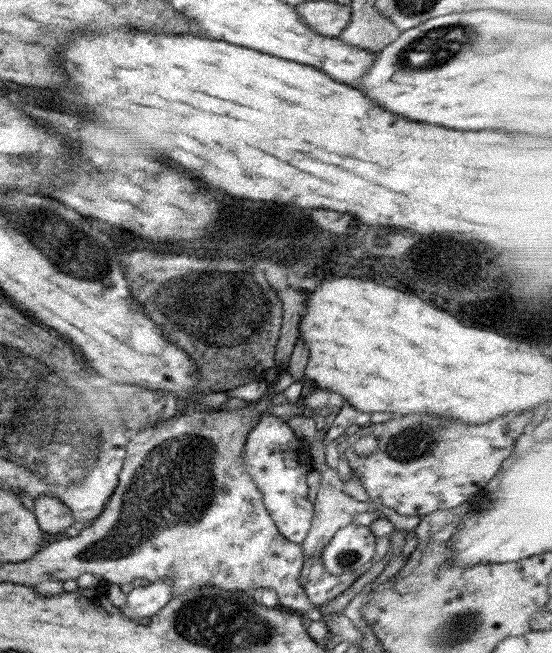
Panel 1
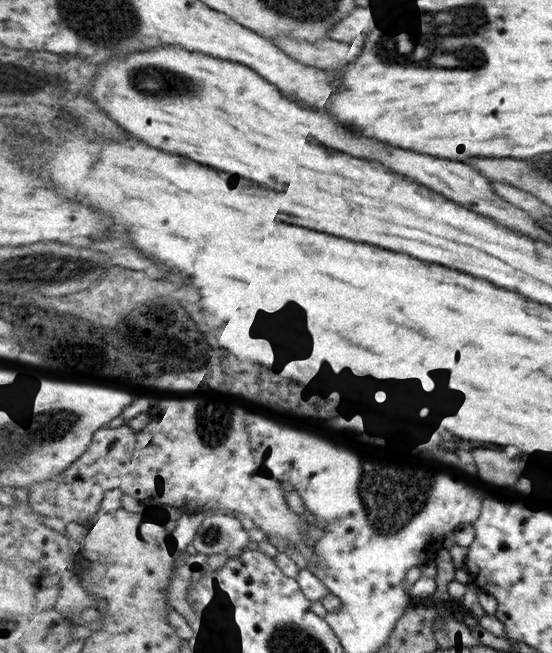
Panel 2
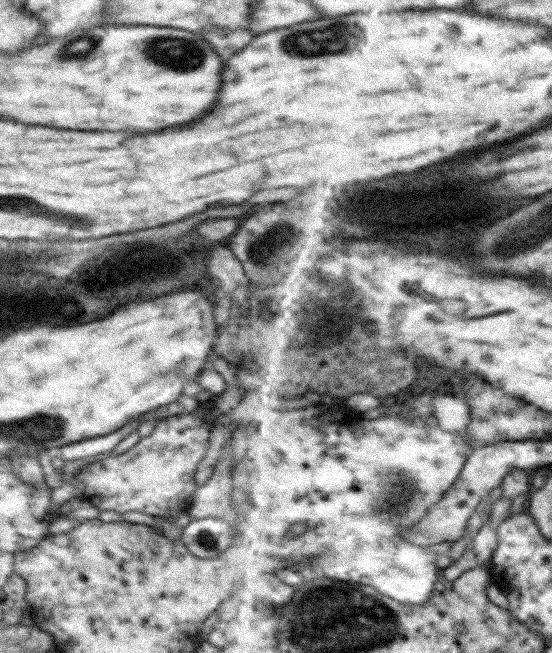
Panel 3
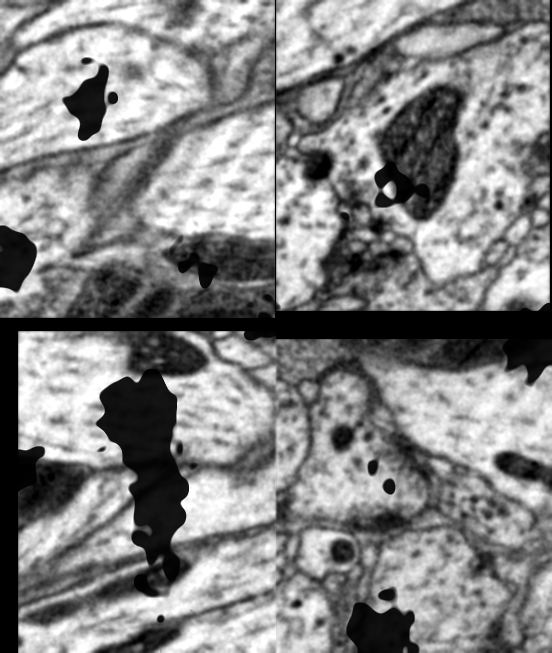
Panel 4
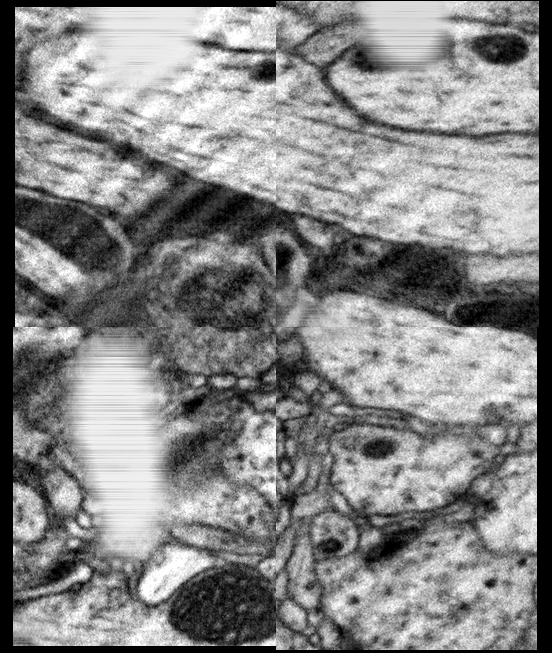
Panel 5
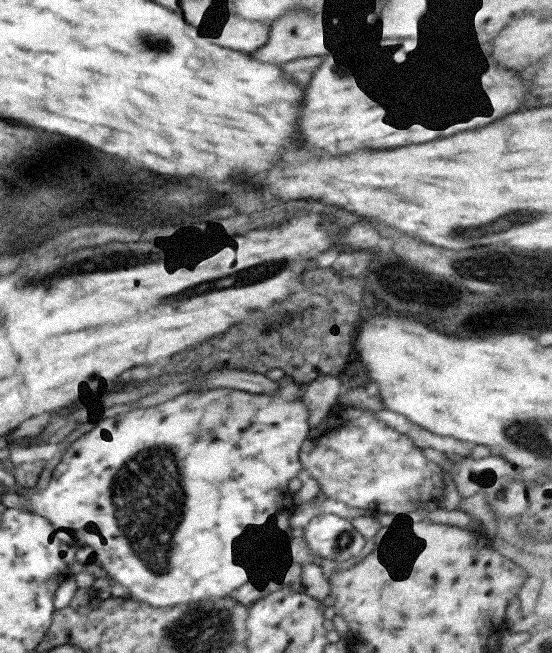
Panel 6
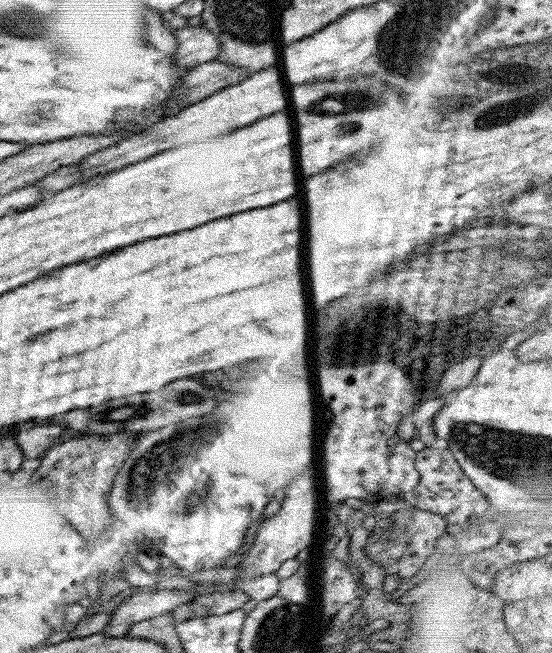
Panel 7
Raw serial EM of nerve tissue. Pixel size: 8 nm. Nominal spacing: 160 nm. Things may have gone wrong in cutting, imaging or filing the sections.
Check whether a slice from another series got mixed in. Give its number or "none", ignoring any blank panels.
none

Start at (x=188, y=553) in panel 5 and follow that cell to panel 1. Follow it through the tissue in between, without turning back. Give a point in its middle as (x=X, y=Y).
(x=144, y=602)

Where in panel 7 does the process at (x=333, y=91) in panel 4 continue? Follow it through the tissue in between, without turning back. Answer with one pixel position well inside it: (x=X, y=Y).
(x=36, y=443)

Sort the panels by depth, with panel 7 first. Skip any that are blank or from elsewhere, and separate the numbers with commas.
7, 2, 4, 6, 3, 5, 1

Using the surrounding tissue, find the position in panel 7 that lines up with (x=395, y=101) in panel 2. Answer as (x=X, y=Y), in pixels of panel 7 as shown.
(x=155, y=91)

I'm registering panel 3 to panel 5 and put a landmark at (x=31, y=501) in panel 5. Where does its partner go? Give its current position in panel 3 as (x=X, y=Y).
(x=544, y=512)

